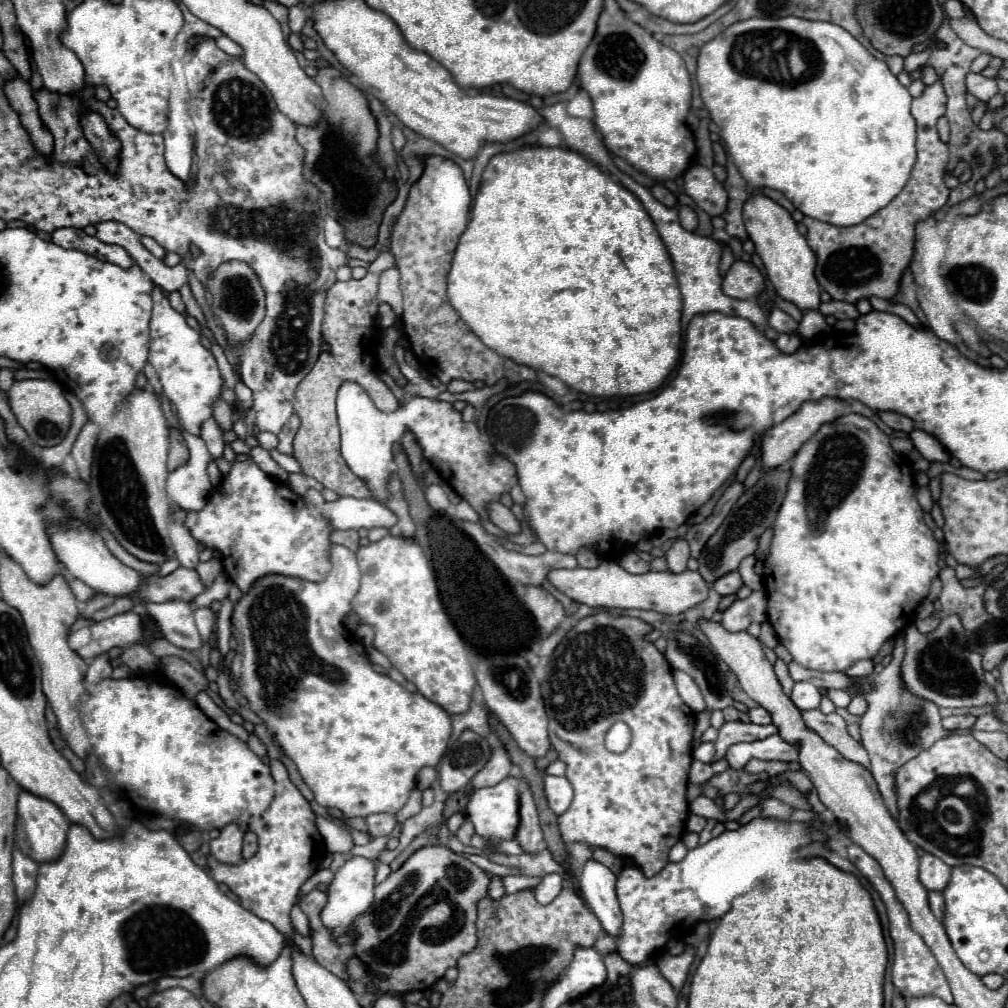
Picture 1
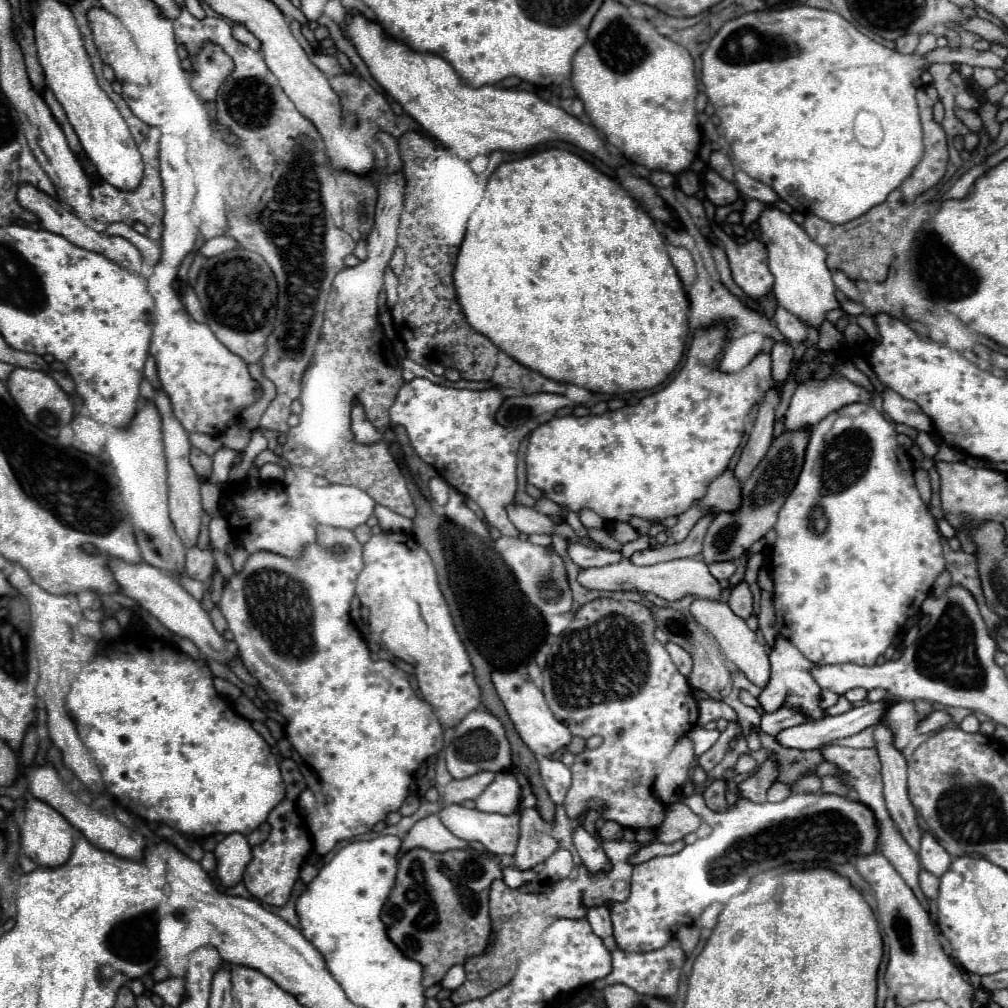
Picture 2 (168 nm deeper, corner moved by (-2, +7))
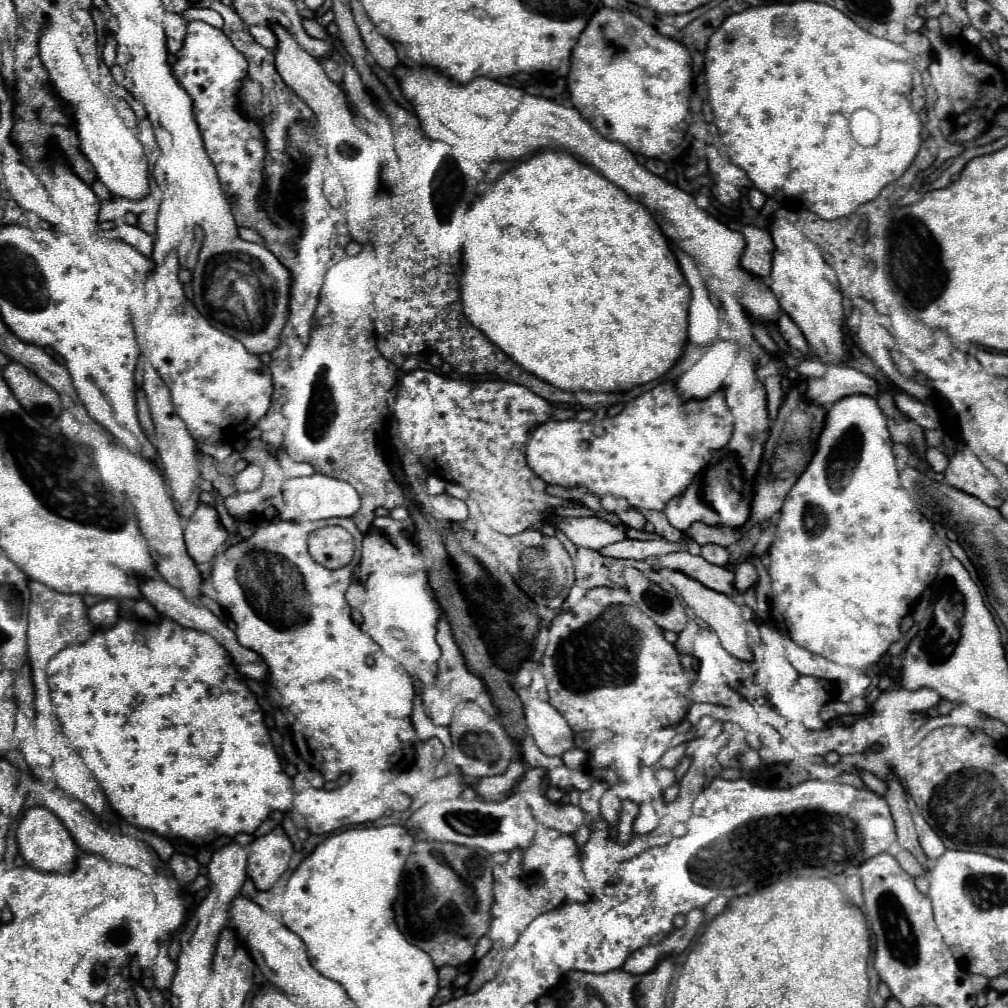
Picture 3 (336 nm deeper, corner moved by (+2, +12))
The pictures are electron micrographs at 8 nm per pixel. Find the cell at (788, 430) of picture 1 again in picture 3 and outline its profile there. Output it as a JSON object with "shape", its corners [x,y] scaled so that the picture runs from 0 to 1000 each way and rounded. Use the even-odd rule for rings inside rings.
{"shape":[[[837,361],[821,363],[817,375],[800,377],[800,393],[812,403],[823,403],[833,395],[845,393],[845,391],[869,393],[869,389],[871,389],[869,377]]]}

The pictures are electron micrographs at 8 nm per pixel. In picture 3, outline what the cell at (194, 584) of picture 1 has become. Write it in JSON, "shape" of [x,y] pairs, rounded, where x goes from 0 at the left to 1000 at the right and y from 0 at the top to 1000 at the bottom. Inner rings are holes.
{"shape":[[[198,500],[190,514],[183,520],[183,536],[188,554],[194,560],[208,558],[214,552],[216,542],[220,542],[226,534],[224,524],[216,516],[216,508],[212,502]]]}

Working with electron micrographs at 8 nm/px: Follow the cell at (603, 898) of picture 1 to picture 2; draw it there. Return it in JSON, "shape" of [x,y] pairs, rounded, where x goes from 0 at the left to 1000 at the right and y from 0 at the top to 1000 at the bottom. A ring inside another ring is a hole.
{"shape":[[[573,820],[573,822],[569,824],[569,838],[571,838],[573,848],[577,850],[579,860],[581,860],[587,868],[605,864],[605,854],[603,854],[601,846],[599,846],[595,834],[591,834],[585,826],[581,826],[579,820]]]}

